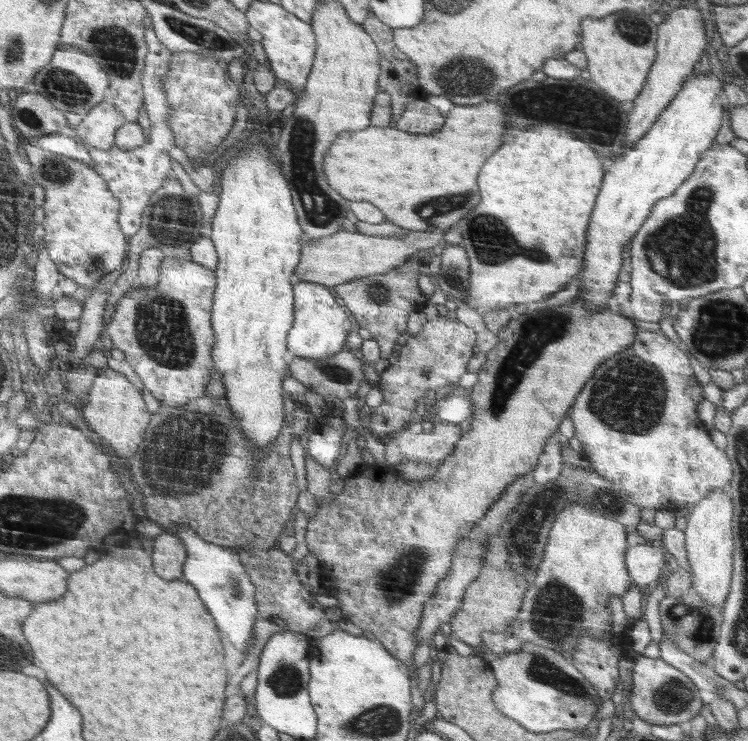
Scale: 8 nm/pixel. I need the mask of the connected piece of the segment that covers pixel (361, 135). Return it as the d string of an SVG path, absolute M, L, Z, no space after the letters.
M492 100L484 102L484 106L454 106L446 116L444 127L434 134L412 134L394 125L343 132L326 154L328 160L324 160L324 172L328 172L327 183L332 184L332 188L336 188L336 192L340 192L346 200L366 200L374 204L382 210L387 220L409 231L425 231L428 226L438 226L446 232L480 202L480 192L476 186L478 172L486 162L486 156L490 156L506 136L504 116L508 114L502 114L496 100Z

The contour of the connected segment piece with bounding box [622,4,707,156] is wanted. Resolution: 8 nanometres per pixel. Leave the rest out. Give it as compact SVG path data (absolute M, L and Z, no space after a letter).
M686 4L672 10L664 21L658 25L658 58L655 59L655 64L651 67L651 72L647 76L646 86L642 88L638 98L631 104L634 106L634 110L632 110L632 116L628 116L628 130L626 130L625 149L622 156L634 146L634 143L642 139L651 130L659 116L675 100L675 96L683 88L688 76L695 73L698 66L702 64L707 46L703 22L697 5Z

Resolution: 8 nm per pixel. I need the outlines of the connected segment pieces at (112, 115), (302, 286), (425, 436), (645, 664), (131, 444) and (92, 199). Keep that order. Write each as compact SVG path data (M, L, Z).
M112 101L102 102L79 124L78 130L84 144L101 149L111 149L117 144L117 134L125 116Z
M298 280L295 286L295 327L288 336L288 348L304 360L322 360L346 350L346 338L350 334L350 320L346 310L338 306L336 298L327 286L312 281Z
M434 423L432 432L428 433L412 434L409 429L403 429L383 441L385 465L396 466L407 461L418 461L437 468L444 457L454 452L460 438L460 427L452 423Z
M638 656L632 670L632 691L629 702L635 714L649 724L686 723L699 714L703 707L699 688L680 669L659 656L650 658Z
M105 368L94 380L88 396L85 398L85 419L90 429L98 433L113 453L125 461L139 450L140 442L147 434L152 414L144 406L140 392L124 378L124 375L112 368Z
M27 144L24 154L34 166L34 180L47 192L44 239L59 271L79 286L93 289L106 274L120 270L126 258L126 235L120 228L122 201L108 181L89 163Z

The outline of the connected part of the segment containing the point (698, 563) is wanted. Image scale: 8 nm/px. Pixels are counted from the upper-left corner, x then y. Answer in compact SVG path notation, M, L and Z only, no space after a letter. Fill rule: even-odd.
M724 487L715 488L691 508L687 516L685 548L690 563L692 589L713 607L722 607L730 594L732 576L732 502Z

